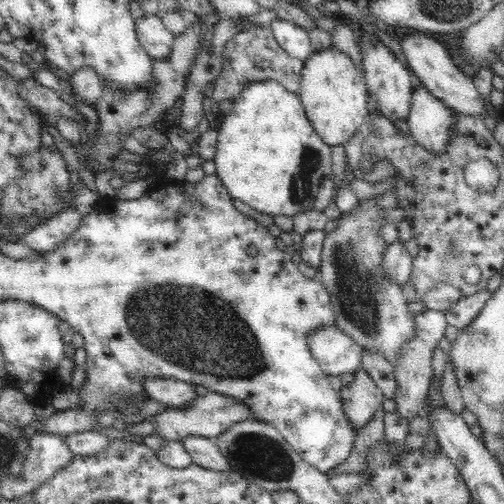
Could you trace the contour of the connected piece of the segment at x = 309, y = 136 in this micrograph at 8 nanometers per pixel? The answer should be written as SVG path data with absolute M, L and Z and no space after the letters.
M274 80L250 83L236 100L229 114L223 115L217 128L217 147L213 161L215 173L234 200L248 204L262 214L294 216L298 212L314 209L314 198L326 176L332 172L330 145L314 130L305 108L296 93L292 93Z

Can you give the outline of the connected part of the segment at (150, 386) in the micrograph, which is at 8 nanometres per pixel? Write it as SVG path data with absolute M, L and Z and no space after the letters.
M146 377L143 380L143 389L149 398L160 403L159 410L183 407L198 397L194 385L172 377Z

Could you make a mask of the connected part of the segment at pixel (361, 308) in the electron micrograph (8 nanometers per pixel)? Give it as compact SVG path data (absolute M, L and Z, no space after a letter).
M374 197L358 200L358 204L350 212L342 213L342 216L338 218L338 229L330 234L325 234L317 277L330 295L330 304L337 327L351 336L354 342L362 347L362 350L380 351L384 355L384 359L388 359L392 363L395 370L397 352L401 344L415 335L413 320L416 314L411 313L408 309L410 302L402 295L401 286L388 280L387 276L383 276L379 271L385 246L388 244L380 239L380 228L384 226L383 210L385 208L377 206L373 199Z

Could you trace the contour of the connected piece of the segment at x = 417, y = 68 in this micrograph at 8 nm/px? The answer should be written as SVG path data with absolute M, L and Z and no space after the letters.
M424 32L402 36L399 44L406 56L408 66L414 75L419 78L419 82L435 97L438 98L446 107L454 109L466 115L483 115L488 111L481 98L476 86L473 84L472 77L466 76L464 72L452 60L450 52L434 38L428 38Z

